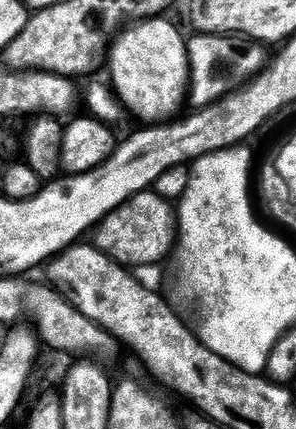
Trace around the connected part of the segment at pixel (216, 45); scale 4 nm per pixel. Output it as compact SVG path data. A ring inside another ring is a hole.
M209 33L191 38L188 43L190 53L190 81L188 101L191 108L201 109L222 99L244 83L249 83L268 62L267 48L261 42L239 37L233 33Z

